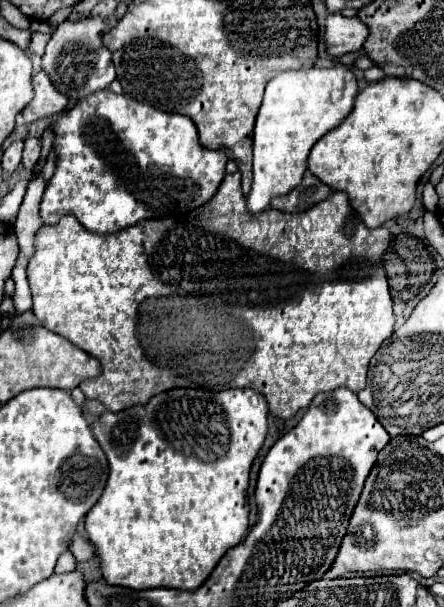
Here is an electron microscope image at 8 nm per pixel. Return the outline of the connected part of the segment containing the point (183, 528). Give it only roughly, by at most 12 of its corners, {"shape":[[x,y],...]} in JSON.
{"shape":[[251,388],[91,430],[107,584],[197,590],[249,530]]}

